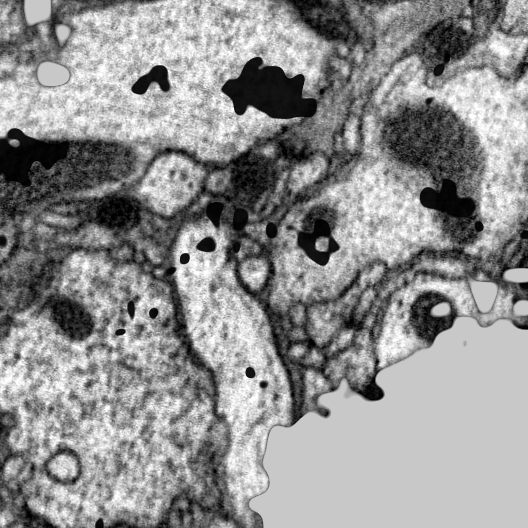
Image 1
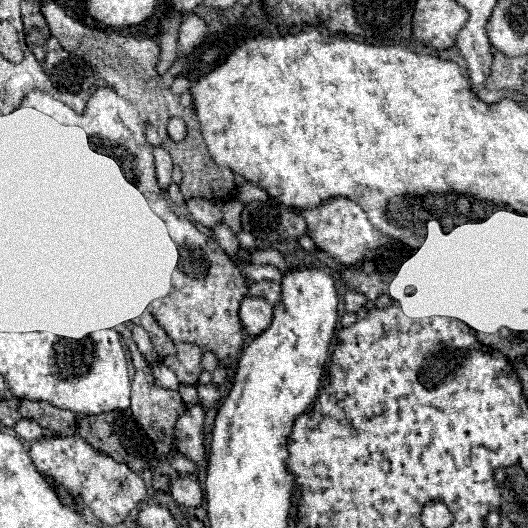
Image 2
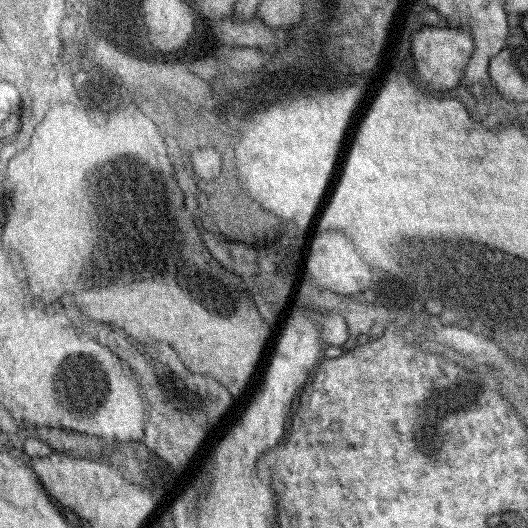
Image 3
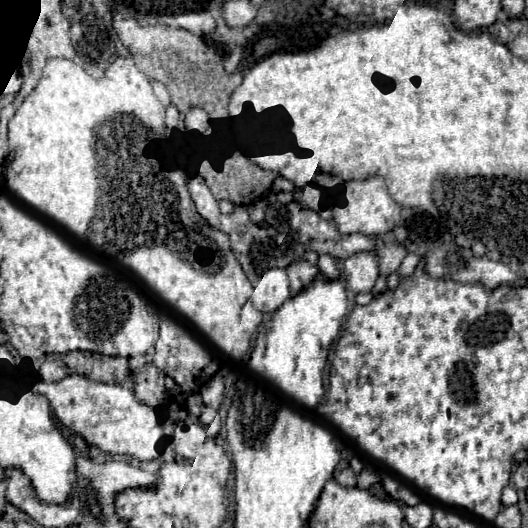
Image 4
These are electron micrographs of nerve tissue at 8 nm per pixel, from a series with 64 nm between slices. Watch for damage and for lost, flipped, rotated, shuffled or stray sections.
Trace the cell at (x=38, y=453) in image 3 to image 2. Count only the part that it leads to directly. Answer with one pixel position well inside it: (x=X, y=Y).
(x=29, y=430)

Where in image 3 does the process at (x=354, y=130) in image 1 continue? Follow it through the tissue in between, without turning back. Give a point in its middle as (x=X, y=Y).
(x=186, y=183)

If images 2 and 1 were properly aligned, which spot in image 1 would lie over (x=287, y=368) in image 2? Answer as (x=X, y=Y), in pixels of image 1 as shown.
(x=220, y=324)

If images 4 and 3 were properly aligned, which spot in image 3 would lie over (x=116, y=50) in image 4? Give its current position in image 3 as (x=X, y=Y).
(x=121, y=93)

